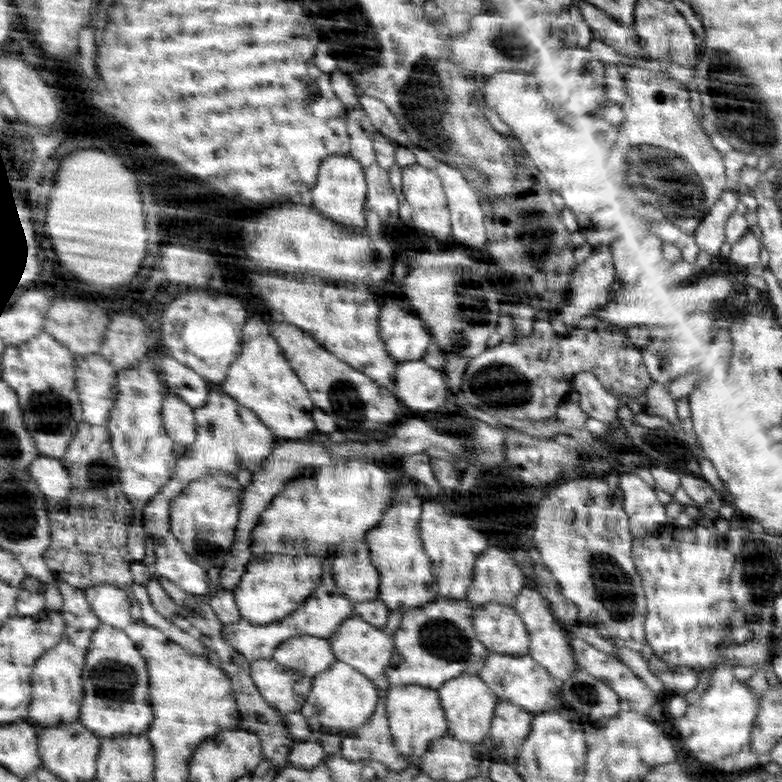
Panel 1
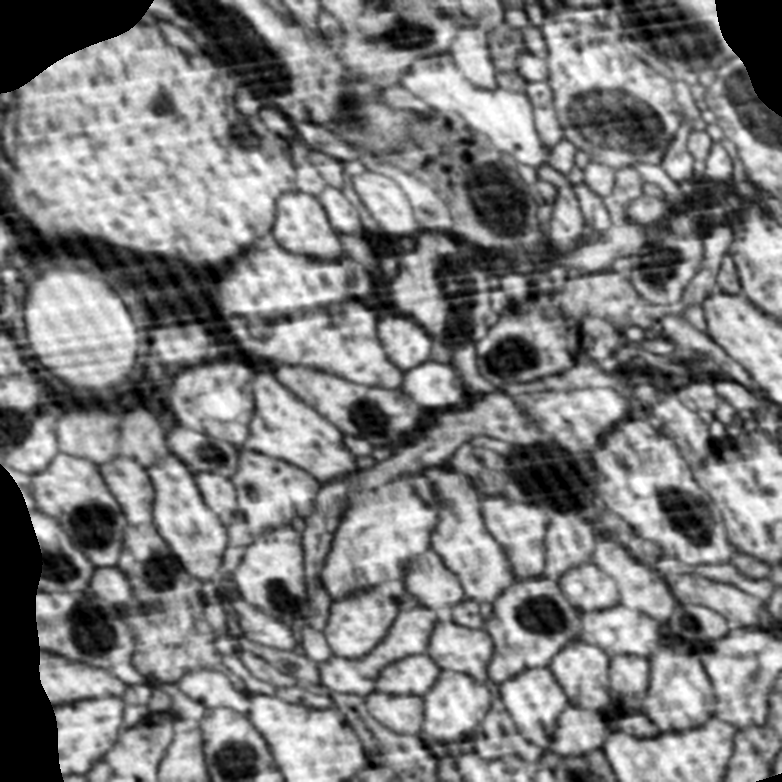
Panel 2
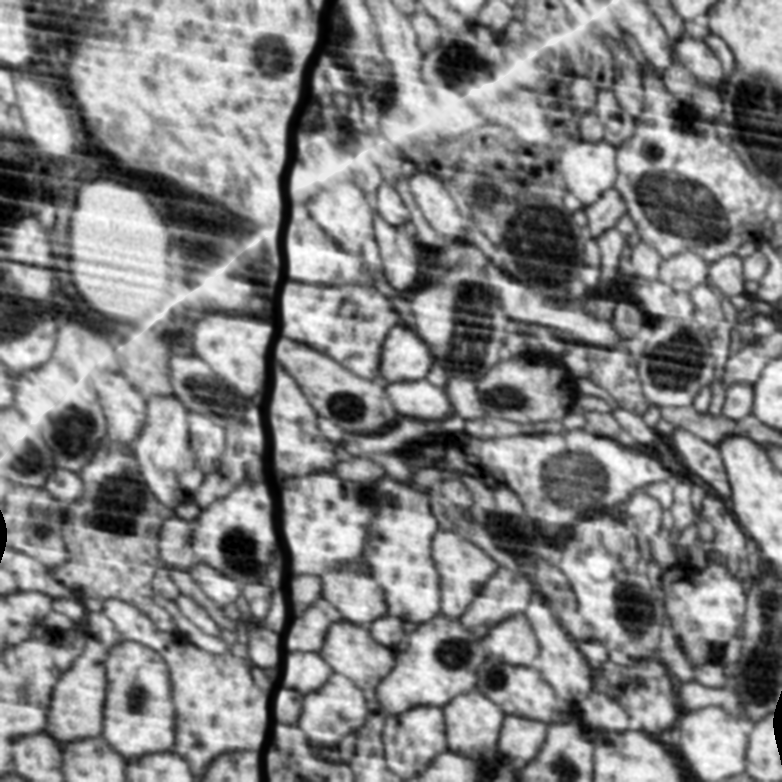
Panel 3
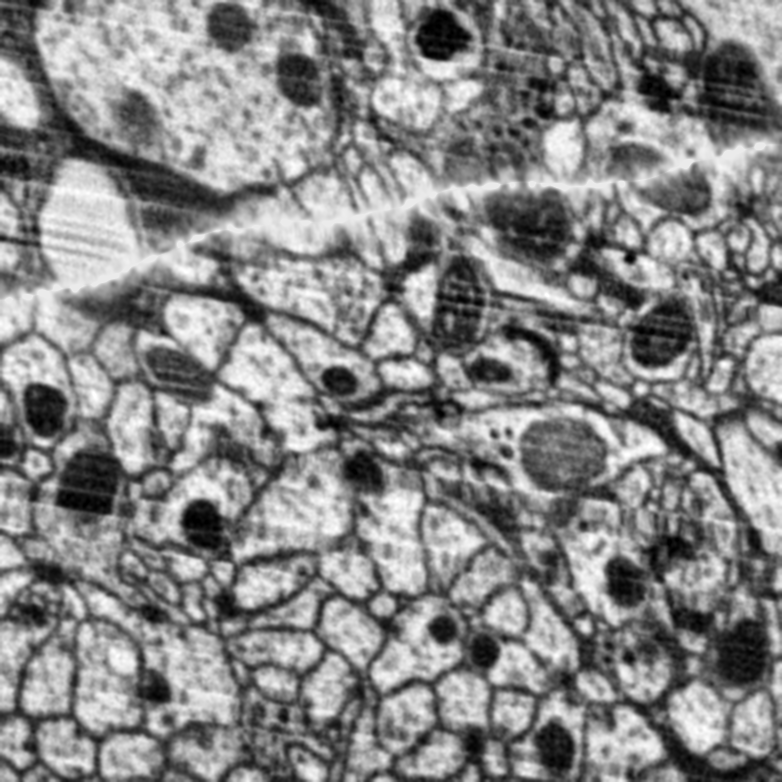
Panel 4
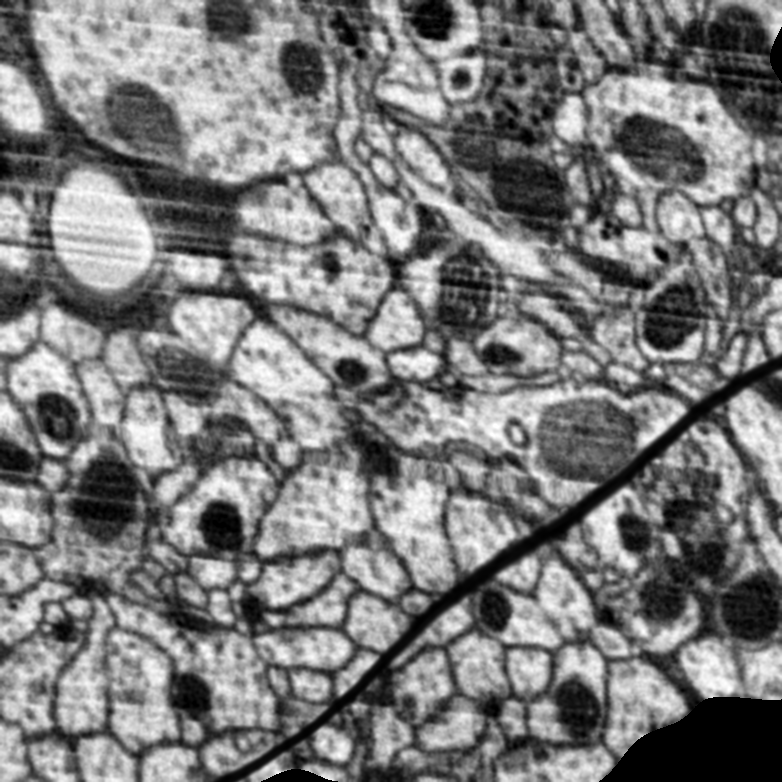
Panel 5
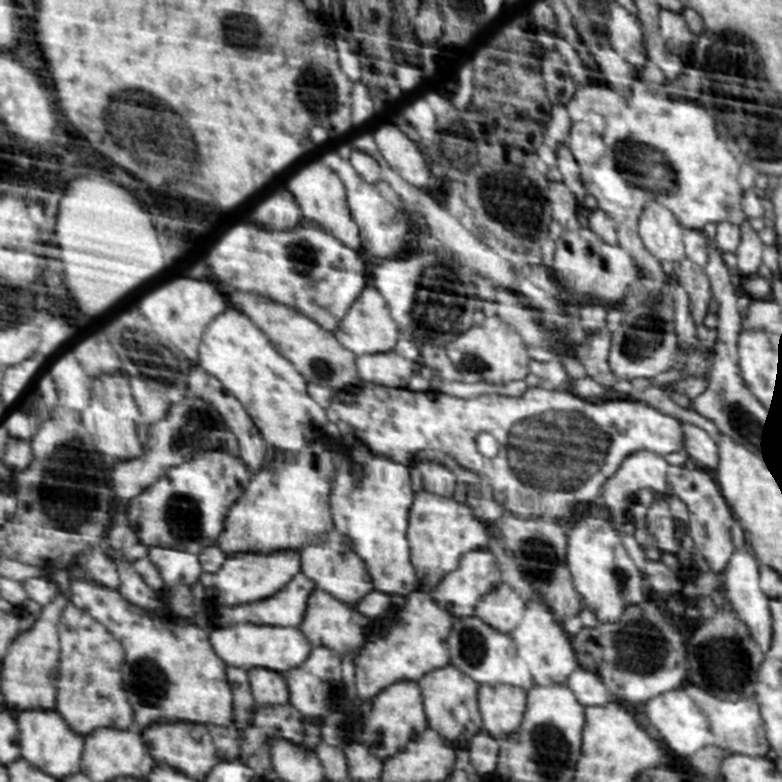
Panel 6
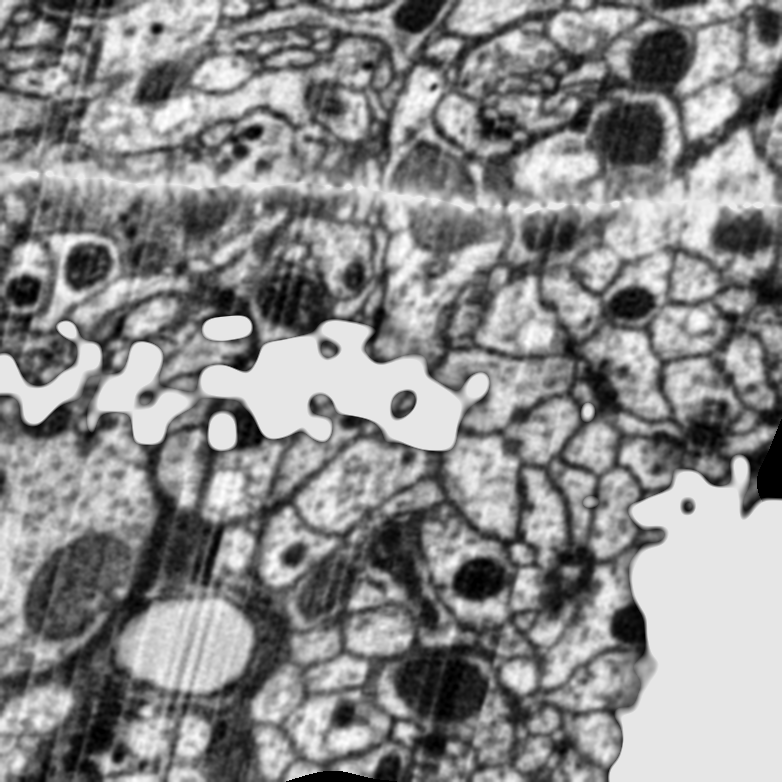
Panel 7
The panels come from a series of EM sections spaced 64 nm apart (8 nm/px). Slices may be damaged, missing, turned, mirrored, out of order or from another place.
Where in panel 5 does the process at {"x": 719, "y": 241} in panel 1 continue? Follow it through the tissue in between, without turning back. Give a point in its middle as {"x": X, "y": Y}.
{"x": 720, "y": 228}

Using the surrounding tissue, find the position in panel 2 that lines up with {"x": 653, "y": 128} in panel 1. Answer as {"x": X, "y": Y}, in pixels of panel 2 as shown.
{"x": 591, "y": 76}

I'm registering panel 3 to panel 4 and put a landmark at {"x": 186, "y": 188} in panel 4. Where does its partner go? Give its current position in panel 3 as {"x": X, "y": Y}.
{"x": 221, "y": 217}

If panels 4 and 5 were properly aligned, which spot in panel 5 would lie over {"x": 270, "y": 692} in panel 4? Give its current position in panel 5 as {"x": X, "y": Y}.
{"x": 304, "y": 691}

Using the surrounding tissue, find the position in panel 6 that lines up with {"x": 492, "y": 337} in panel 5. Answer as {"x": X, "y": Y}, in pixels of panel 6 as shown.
{"x": 468, "y": 347}

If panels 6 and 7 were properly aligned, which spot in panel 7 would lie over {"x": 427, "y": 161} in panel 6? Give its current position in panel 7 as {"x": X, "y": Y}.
{"x": 159, "y": 291}

